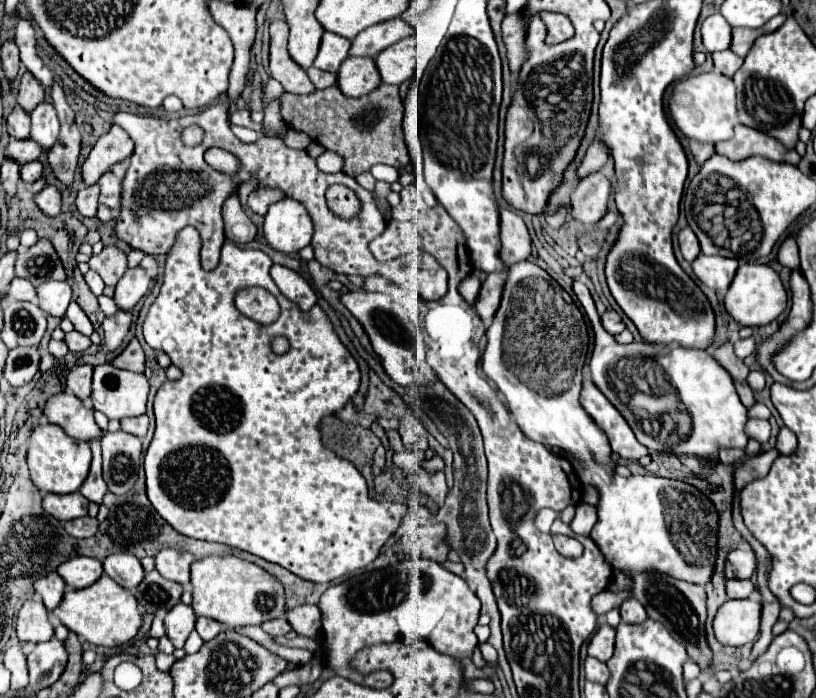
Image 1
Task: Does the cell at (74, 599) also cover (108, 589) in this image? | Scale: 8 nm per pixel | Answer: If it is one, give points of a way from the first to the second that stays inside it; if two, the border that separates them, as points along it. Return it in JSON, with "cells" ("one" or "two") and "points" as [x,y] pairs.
{"cells":"one","points":[[91,592]]}

